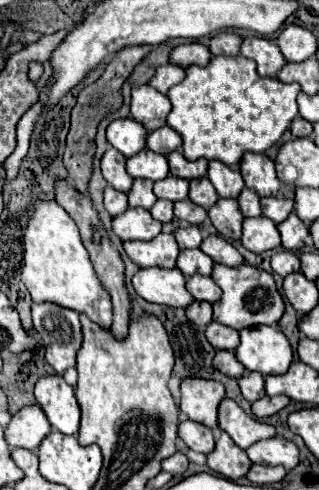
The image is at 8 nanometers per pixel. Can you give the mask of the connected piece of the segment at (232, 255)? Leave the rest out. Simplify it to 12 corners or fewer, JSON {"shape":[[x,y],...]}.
{"shape":[[208,235],[200,249],[228,267],[244,257],[220,235]]}

